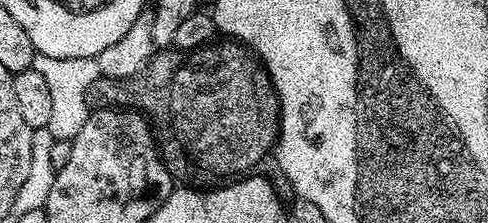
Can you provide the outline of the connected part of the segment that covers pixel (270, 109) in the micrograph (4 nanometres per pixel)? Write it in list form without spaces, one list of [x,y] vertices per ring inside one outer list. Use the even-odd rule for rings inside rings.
[[[212,41],[186,56],[189,65],[200,69],[203,75],[203,123],[195,123],[191,115],[187,115],[187,107],[179,107],[179,111],[167,111],[163,119],[155,115],[155,111],[147,111],[151,119],[155,119],[155,131],[159,131],[158,144],[160,145],[160,157],[167,166],[167,172],[171,174],[174,191],[193,191],[195,183],[223,183],[225,179],[235,179],[237,171],[247,173],[259,163],[276,162],[276,149],[279,144],[279,96],[275,94],[275,87],[267,68],[244,44],[238,41]],[[207,103],[211,103],[211,119],[207,119]],[[203,127],[231,127],[235,131],[235,141],[225,143],[225,139],[219,139],[219,135],[203,135]]]

